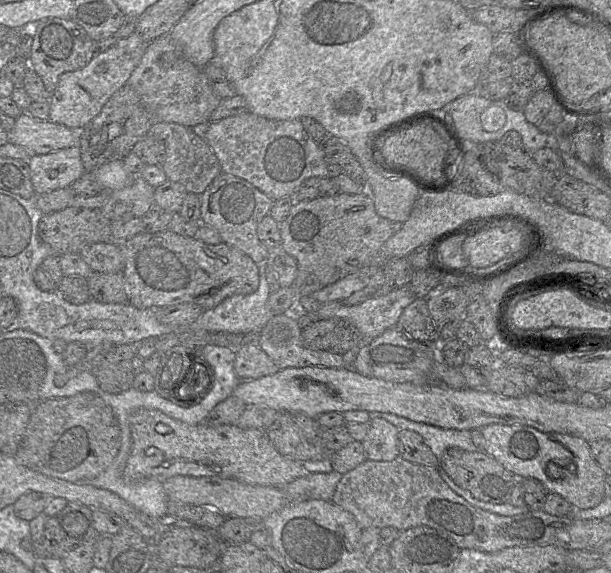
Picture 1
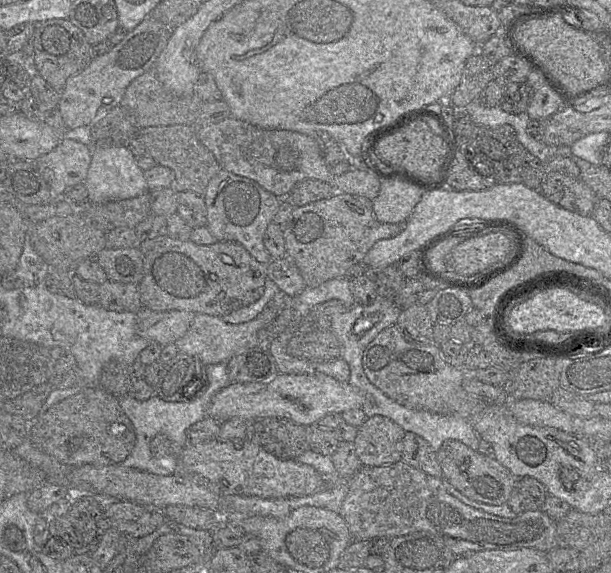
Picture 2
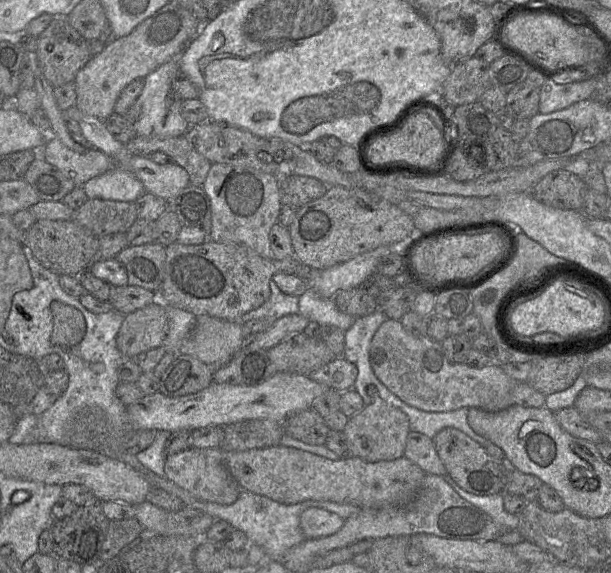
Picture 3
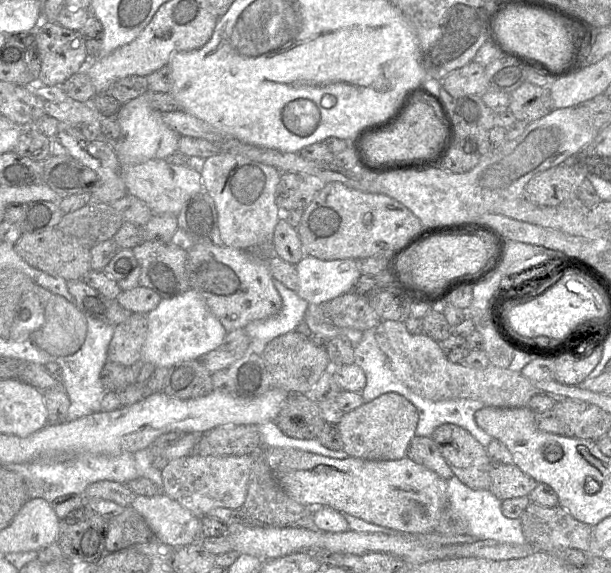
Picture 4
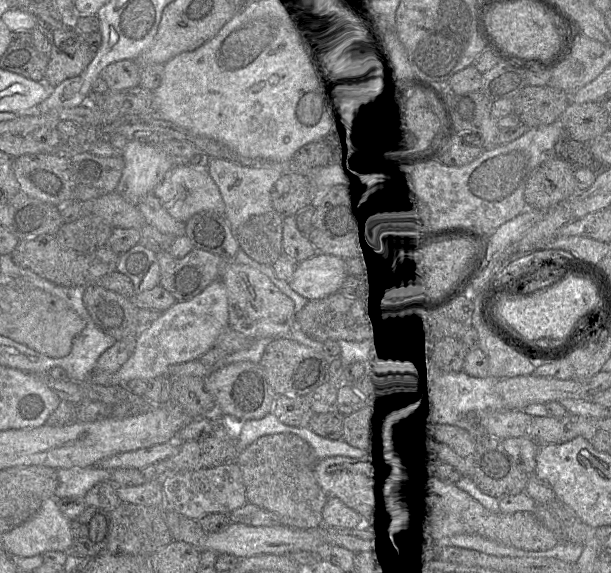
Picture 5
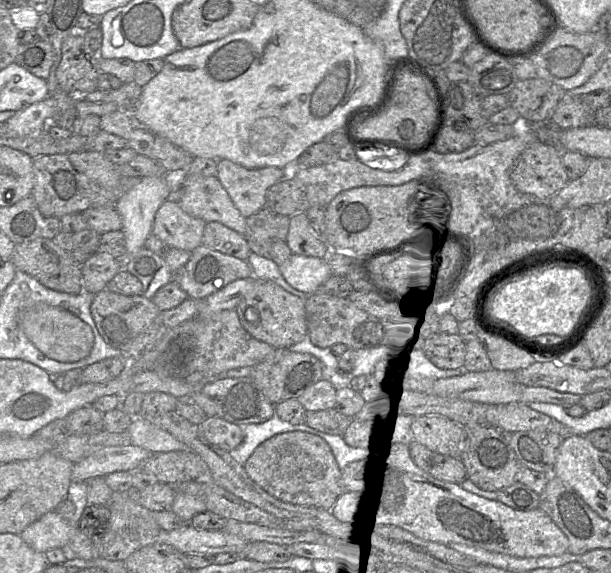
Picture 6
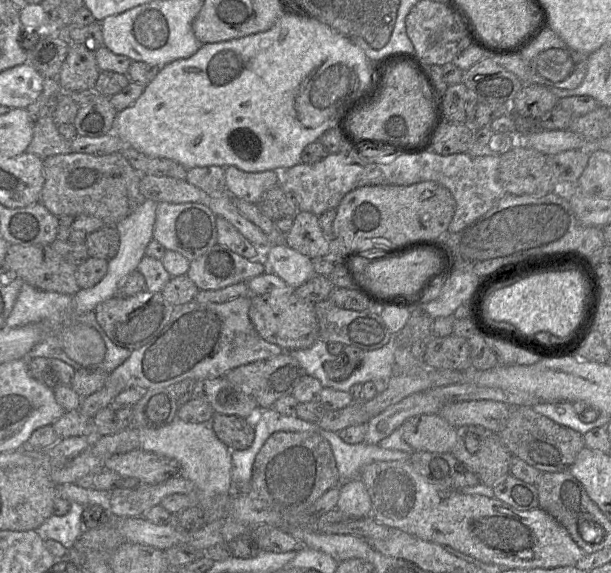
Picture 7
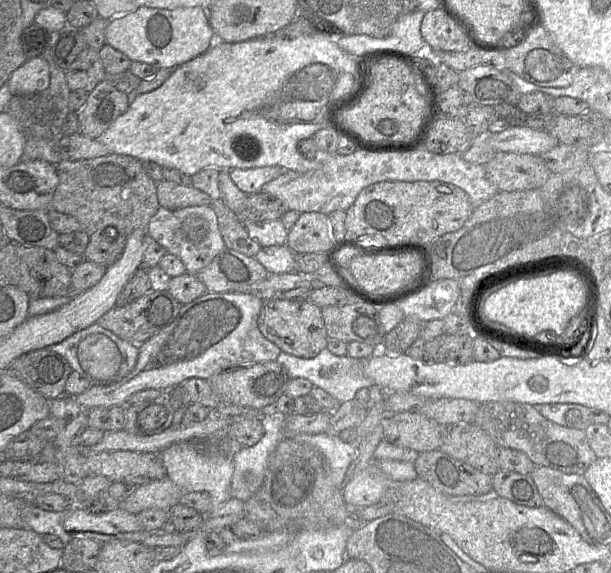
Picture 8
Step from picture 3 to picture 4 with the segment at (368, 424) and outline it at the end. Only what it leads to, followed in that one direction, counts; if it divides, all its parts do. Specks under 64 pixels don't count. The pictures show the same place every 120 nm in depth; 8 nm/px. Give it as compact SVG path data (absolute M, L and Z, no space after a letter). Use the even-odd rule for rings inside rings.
M385 393L358 408L344 413L337 424L343 451L350 457L370 460L399 460L407 456L408 447L416 436L418 411L405 397Z

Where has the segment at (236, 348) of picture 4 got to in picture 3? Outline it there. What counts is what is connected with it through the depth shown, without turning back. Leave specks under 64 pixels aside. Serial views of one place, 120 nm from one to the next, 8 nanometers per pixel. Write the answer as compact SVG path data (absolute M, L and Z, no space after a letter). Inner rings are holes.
M272 280L269 286L271 290L269 299L239 319L245 337L268 329L285 315L299 313L297 296L282 292Z

